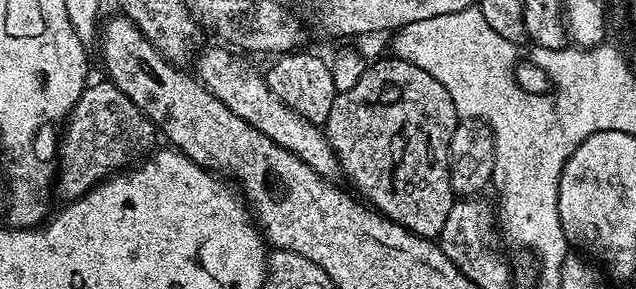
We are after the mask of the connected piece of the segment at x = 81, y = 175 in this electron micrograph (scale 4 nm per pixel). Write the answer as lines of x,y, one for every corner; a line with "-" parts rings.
111,81
89,82
80,99
68,114
64,127
64,144
60,147
58,174
54,191
64,201
82,199
96,184
123,172
130,161
140,161
153,150
152,142
158,139
156,127

